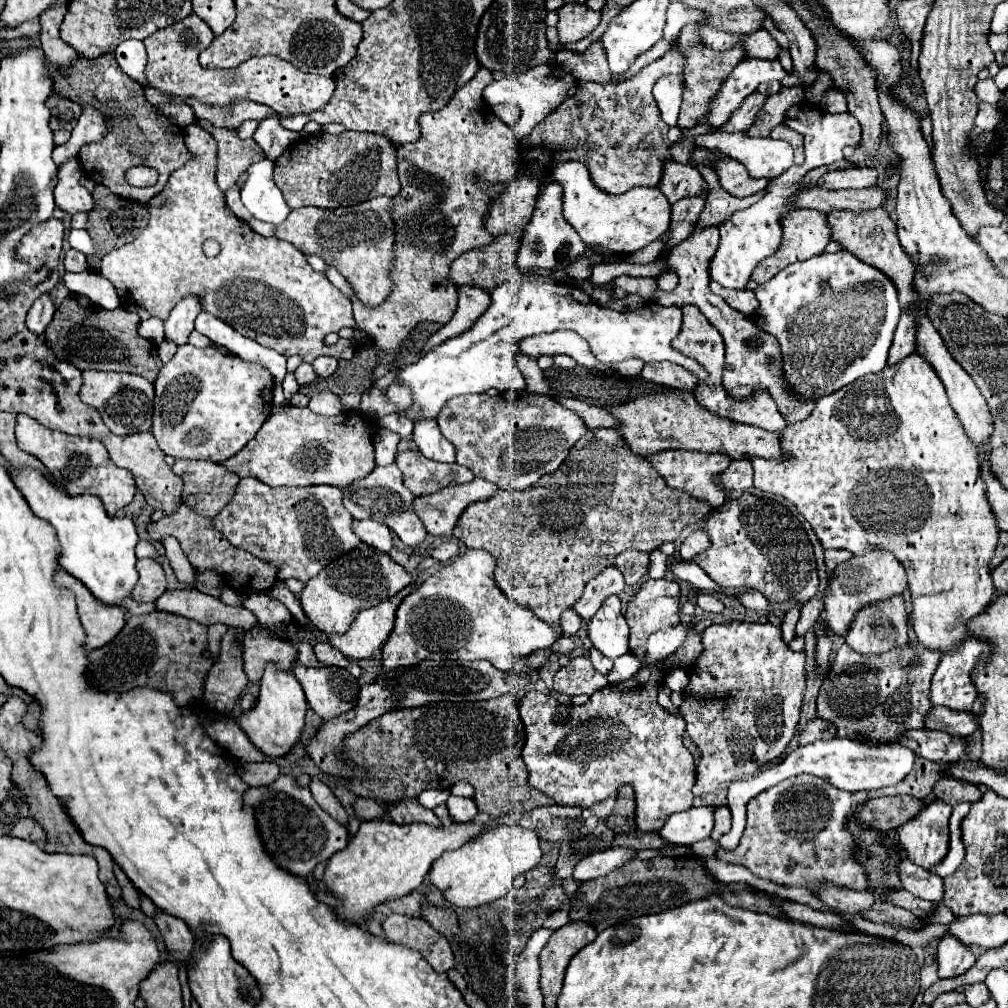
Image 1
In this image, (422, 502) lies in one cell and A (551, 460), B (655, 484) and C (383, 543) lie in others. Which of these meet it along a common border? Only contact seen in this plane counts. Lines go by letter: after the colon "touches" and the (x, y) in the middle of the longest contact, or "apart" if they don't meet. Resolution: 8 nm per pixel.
A: touches (488, 481)
B: touches (467, 506)
C: apart

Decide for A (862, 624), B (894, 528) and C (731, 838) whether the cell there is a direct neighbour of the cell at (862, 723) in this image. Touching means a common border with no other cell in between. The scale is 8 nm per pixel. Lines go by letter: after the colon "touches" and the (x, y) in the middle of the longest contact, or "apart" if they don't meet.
A: touches (873, 653)
B: touches (929, 648)
C: touches (865, 742)

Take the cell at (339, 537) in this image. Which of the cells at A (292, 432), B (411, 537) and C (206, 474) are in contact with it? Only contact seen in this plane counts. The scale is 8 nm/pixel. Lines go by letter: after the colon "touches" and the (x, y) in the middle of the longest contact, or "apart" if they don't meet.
A: touches (290, 485)
B: touches (344, 505)
C: touches (228, 501)

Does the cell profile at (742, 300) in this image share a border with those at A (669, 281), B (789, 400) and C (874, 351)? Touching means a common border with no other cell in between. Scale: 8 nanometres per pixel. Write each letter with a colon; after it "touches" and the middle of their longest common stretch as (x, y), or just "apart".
A: apart
B: touches (727, 302)
C: touches (757, 301)

